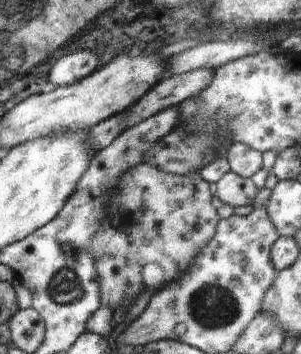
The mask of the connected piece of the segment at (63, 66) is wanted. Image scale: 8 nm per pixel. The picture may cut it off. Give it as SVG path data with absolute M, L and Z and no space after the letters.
M92 50L70 53L54 63L49 72L49 81L58 87L73 85L98 70L102 63L92 54Z

